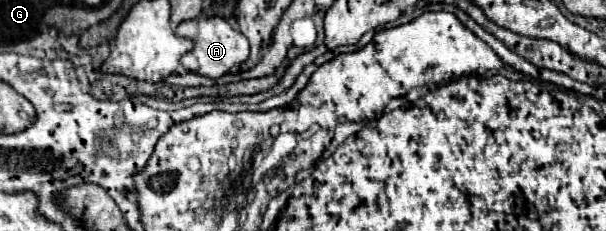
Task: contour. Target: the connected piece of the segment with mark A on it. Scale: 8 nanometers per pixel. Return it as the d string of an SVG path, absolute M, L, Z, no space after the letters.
M205 17L205 19L183 21L175 29L175 33L179 37L187 37L187 39L191 39L195 43L195 47L181 57L181 65L187 71L193 71L193 73L203 75L203 77L217 79L221 75L229 73L231 67L245 63L247 57L249 57L249 41L247 41L247 37L241 31L235 31L223 17Z

